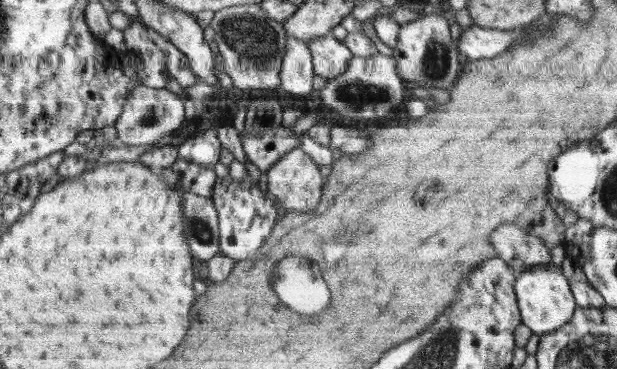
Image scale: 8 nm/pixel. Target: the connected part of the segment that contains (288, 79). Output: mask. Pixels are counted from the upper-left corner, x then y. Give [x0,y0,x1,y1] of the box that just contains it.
[281,36,314,96]

